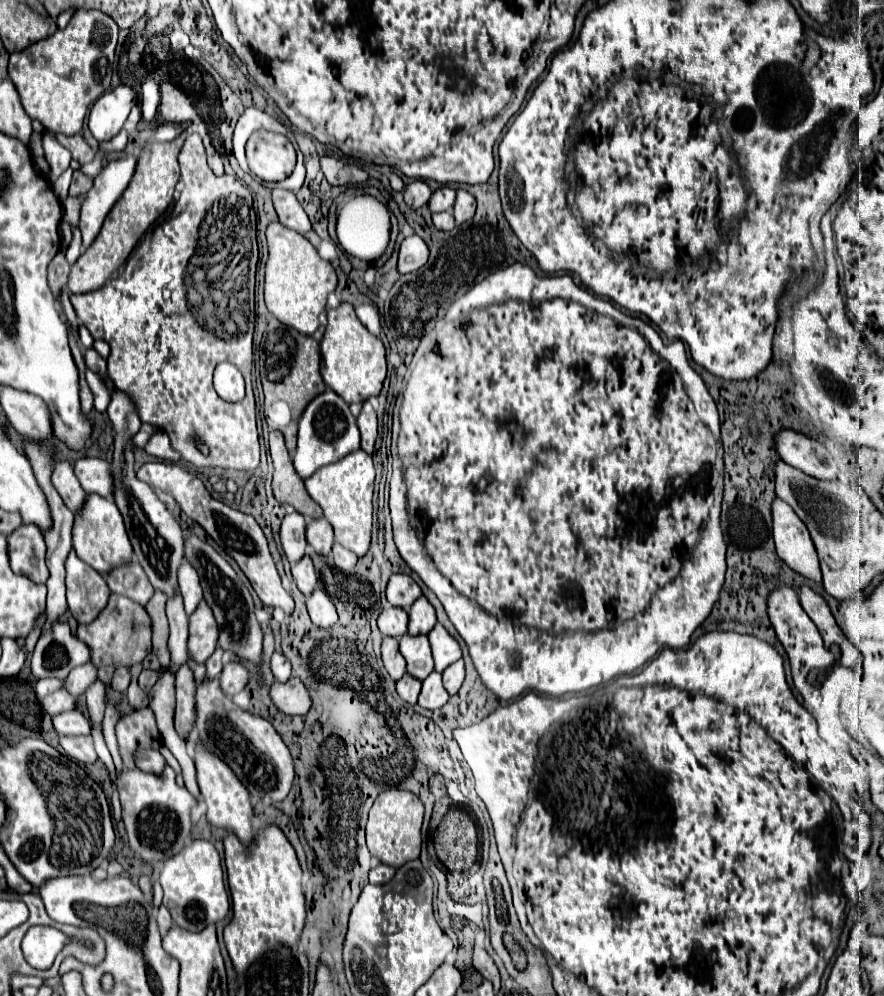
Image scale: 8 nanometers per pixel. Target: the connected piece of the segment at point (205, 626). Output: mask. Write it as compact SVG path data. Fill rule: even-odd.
M202 600L198 610L189 617L188 653L197 663L203 663L215 651L218 640L218 624Z

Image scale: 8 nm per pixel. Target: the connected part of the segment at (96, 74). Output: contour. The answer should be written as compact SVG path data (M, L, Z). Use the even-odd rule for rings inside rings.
M78 10L64 30L56 30L56 34L28 46L26 50L10 54L8 78L18 90L20 104L26 110L26 114L32 120L38 120L48 132L66 136L78 134L82 130L88 108L110 88L116 38L118 38L118 26L108 14L100 10Z

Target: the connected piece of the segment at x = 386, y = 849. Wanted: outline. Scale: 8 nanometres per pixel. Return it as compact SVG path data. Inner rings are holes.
M400 788L382 792L374 802L366 824L366 842L370 854L392 868L400 868L404 862L416 860L420 856L420 844L422 844L420 840L422 816L424 816L424 804L416 794Z

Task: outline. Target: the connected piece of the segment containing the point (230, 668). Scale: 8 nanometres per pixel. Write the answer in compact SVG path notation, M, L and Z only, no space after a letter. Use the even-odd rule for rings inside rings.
M228 662L222 670L220 682L222 682L222 692L226 696L234 696L240 690L244 690L248 682L248 670L240 662Z

